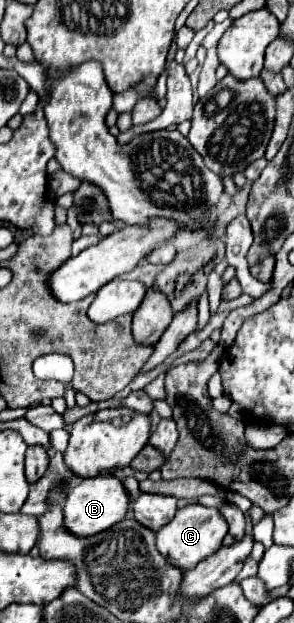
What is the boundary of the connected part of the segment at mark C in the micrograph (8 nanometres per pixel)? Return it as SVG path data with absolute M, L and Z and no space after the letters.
M193 503L183 509L177 509L175 517L157 531L157 549L171 565L187 571L195 567L201 559L213 555L221 547L225 535L227 535L227 521L221 517L221 513L217 509Z

